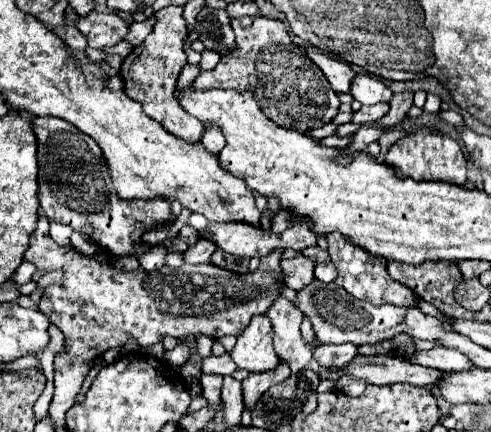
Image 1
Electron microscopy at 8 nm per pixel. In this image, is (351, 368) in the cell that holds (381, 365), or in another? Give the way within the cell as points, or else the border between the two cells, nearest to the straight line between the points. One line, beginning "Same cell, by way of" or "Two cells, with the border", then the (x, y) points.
Same cell, by way of (367, 369)

